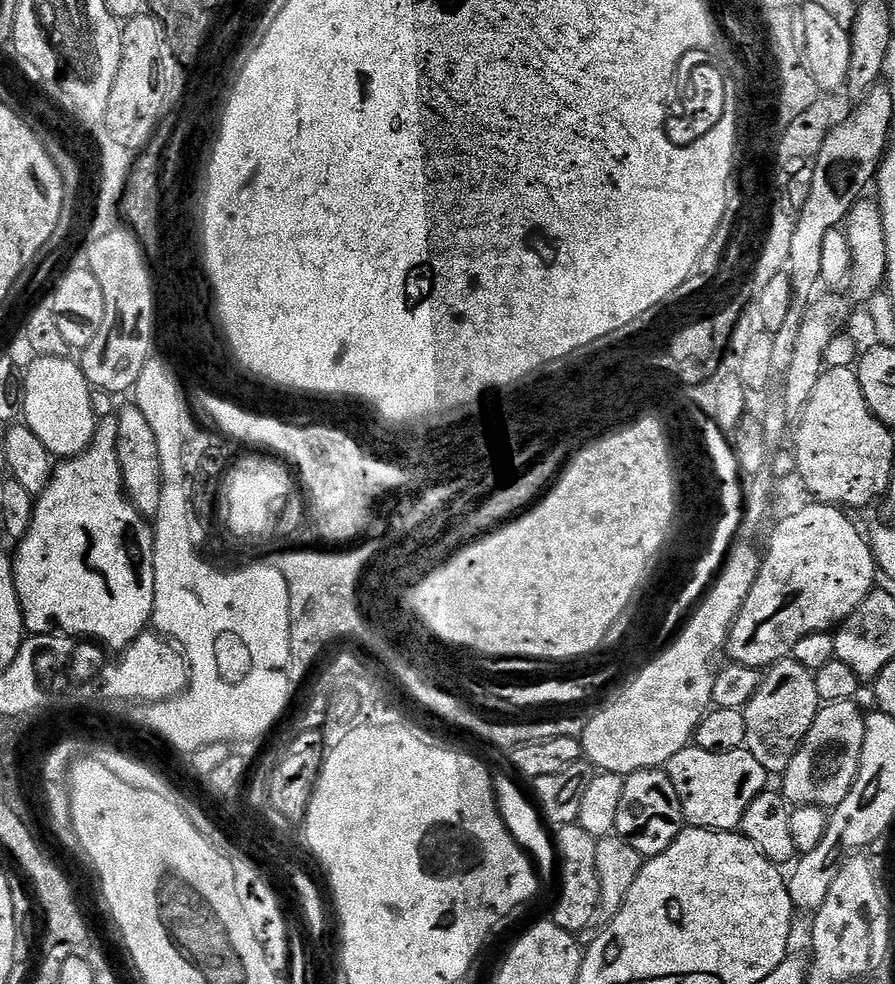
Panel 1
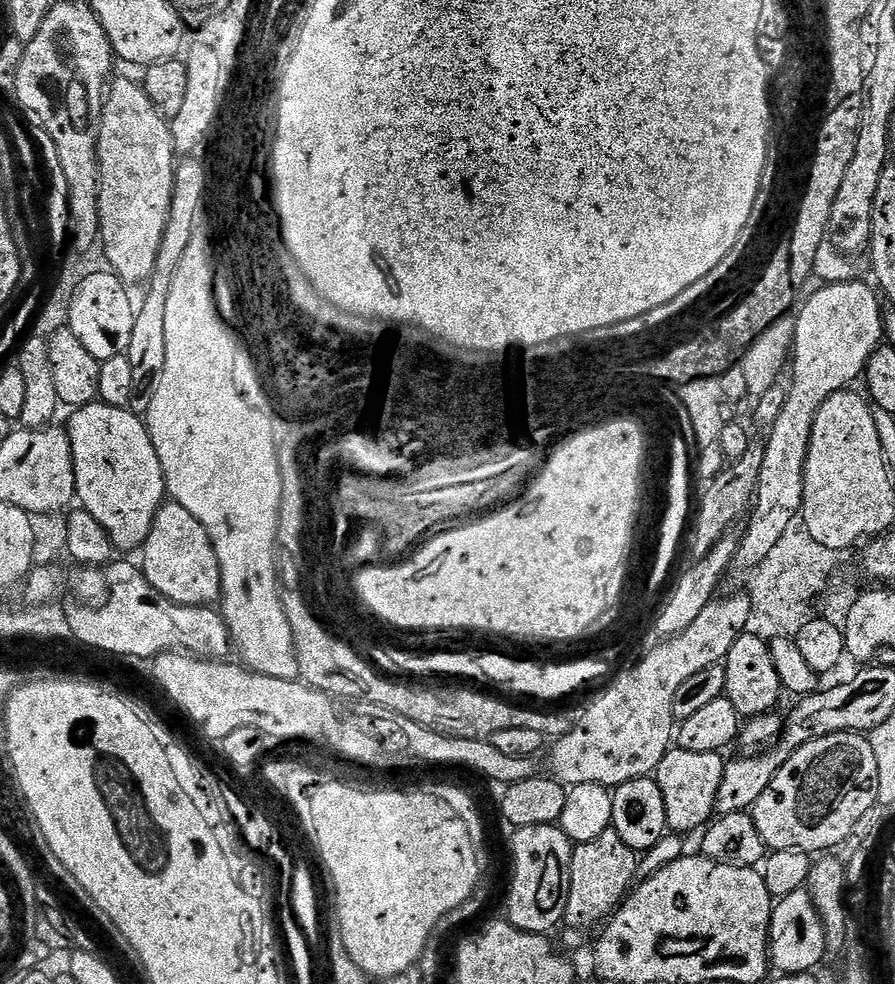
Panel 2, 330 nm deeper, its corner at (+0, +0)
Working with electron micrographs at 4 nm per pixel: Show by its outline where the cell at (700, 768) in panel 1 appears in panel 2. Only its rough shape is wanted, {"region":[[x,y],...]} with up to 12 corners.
{"region":[[672,746],[654,779],[673,833],[713,819],[721,753]]}

